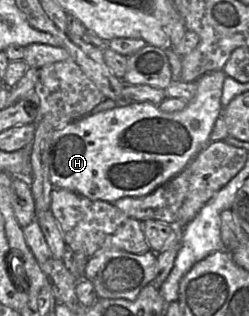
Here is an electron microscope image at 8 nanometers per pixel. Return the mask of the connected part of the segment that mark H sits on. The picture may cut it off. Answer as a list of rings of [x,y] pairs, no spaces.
[[[223,70],[211,71],[197,80],[197,94],[195,98],[187,104],[185,109],[177,112],[167,113],[160,110],[159,105],[150,102],[131,103],[126,106],[119,106],[110,110],[101,111],[93,115],[86,115],[61,129],[57,129],[51,135],[49,141],[49,179],[55,189],[65,189],[91,200],[102,200],[109,203],[115,203],[118,199],[123,197],[142,197],[153,192],[155,189],[165,184],[179,173],[181,173],[196,155],[211,142],[210,136],[214,125],[222,115],[223,106],[221,97],[223,93],[223,84],[227,75]]]

